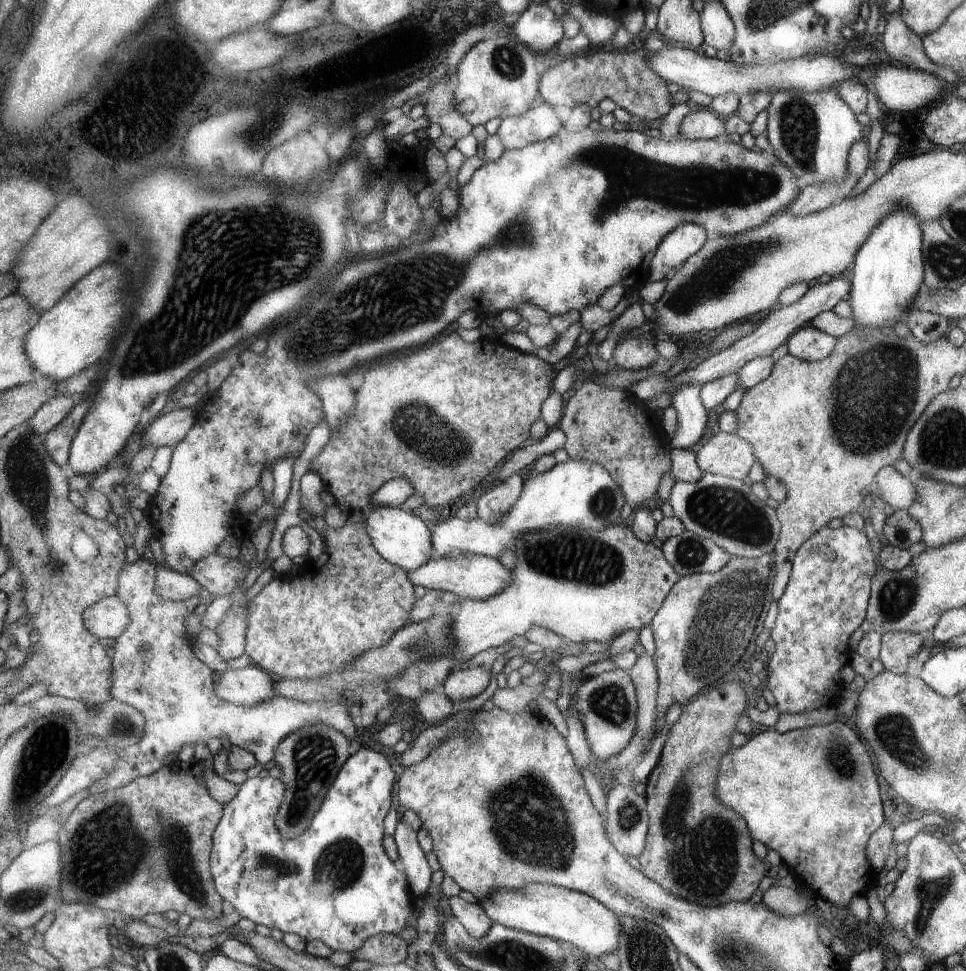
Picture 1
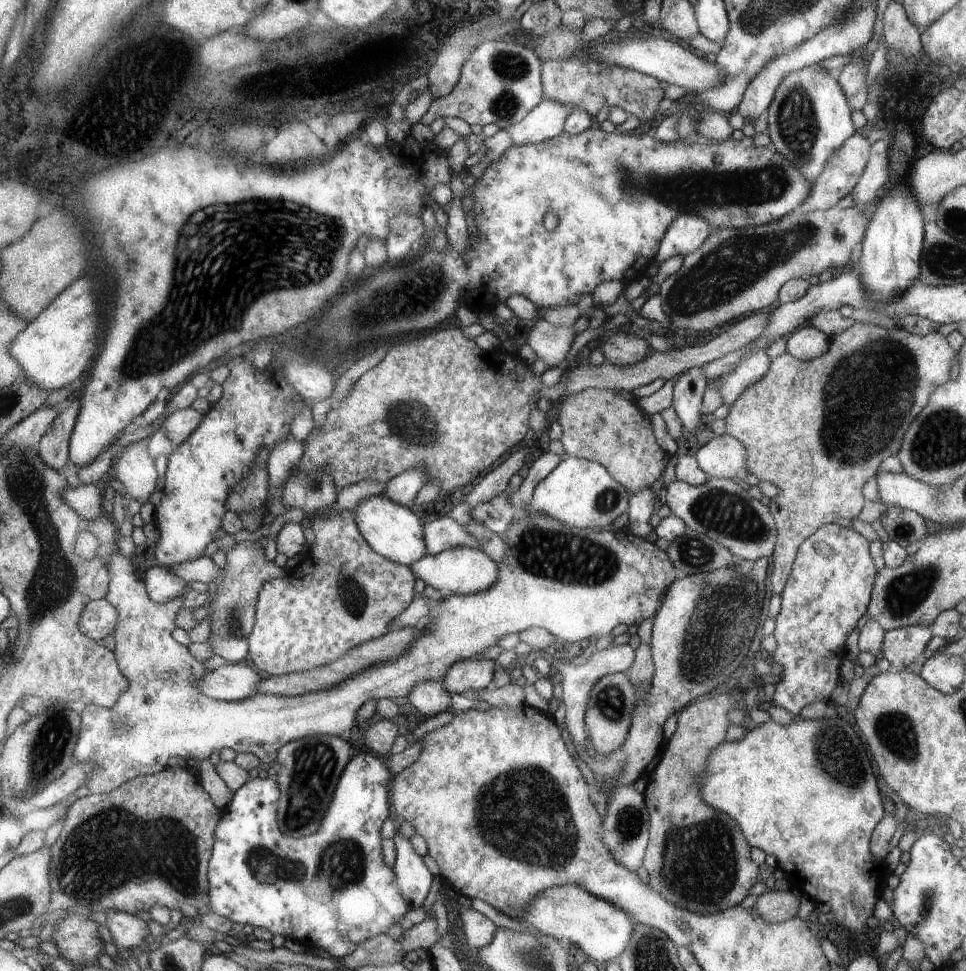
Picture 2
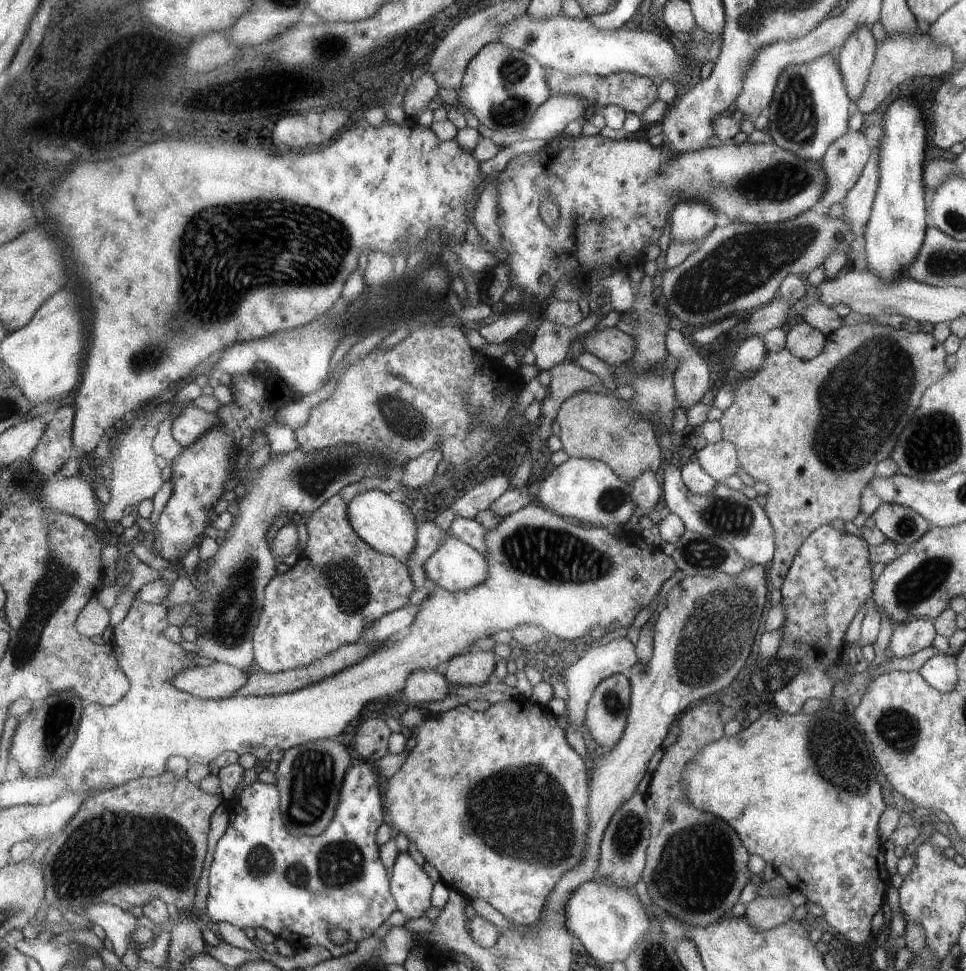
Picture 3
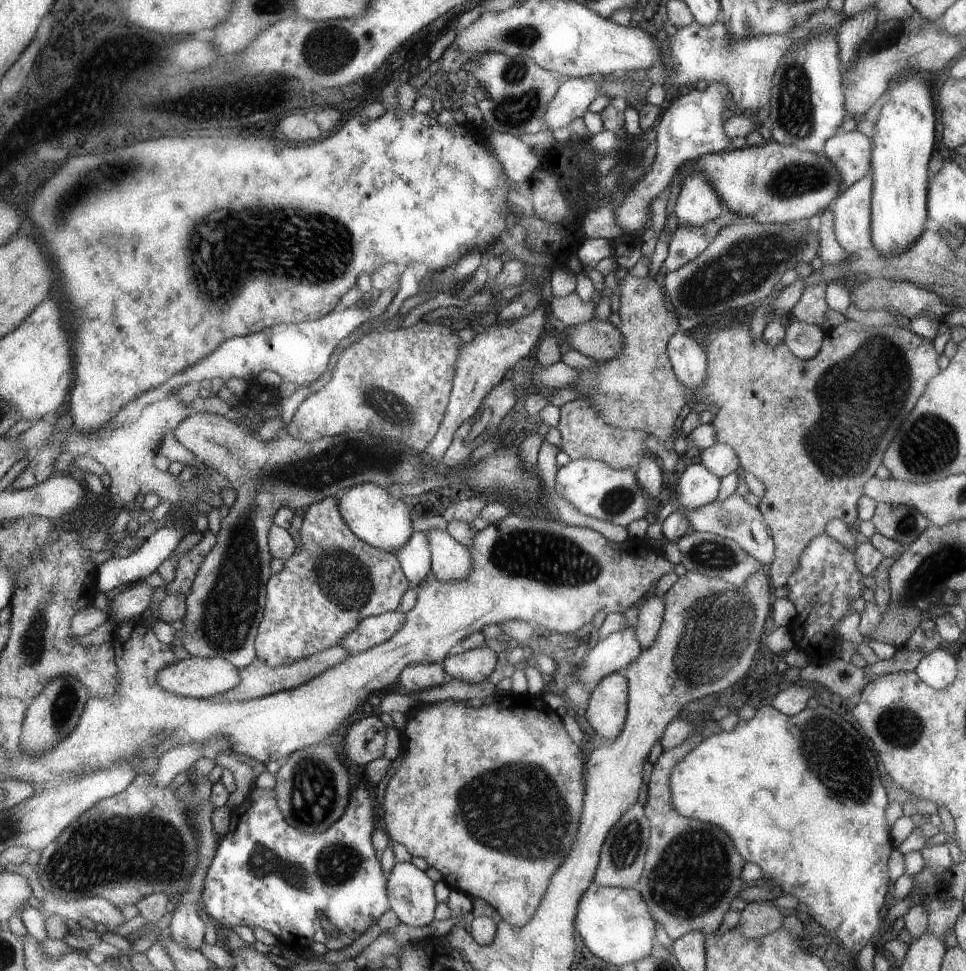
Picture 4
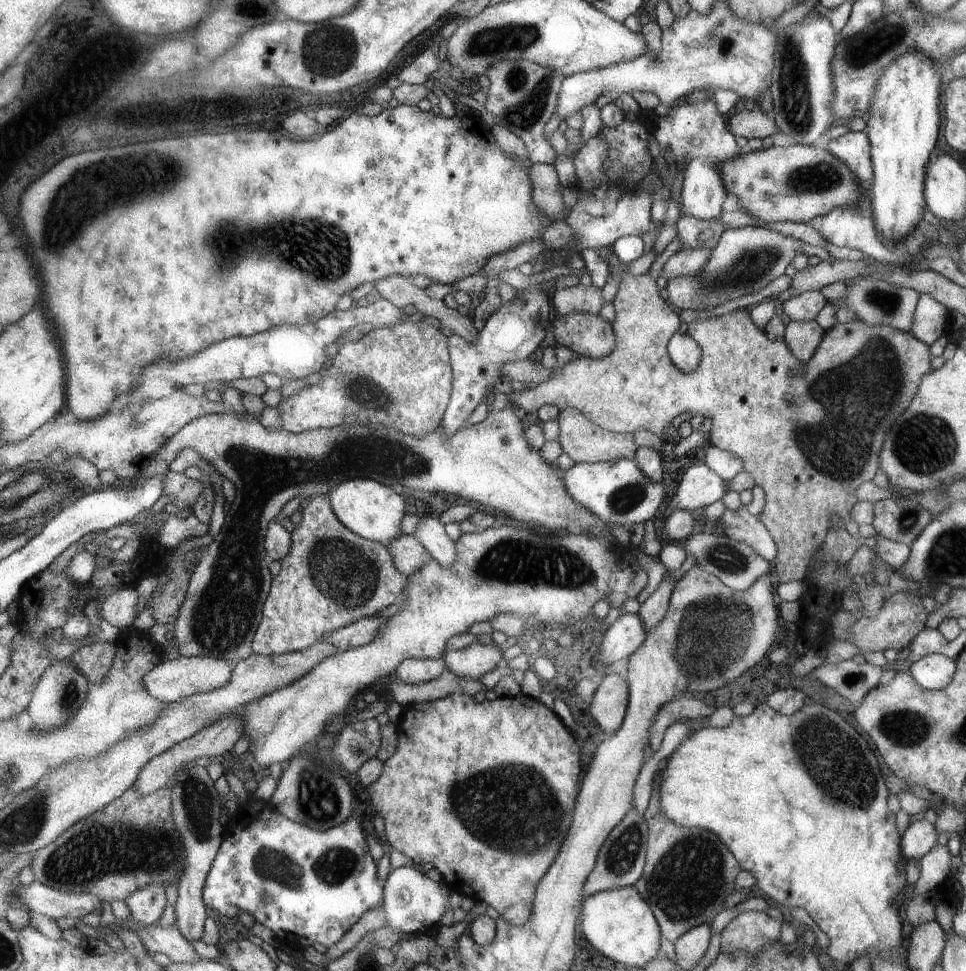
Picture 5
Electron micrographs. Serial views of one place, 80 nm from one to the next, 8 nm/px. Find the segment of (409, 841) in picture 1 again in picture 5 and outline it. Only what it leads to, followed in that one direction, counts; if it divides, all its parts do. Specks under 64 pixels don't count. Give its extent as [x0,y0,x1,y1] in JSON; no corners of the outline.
[382,865,453,934]

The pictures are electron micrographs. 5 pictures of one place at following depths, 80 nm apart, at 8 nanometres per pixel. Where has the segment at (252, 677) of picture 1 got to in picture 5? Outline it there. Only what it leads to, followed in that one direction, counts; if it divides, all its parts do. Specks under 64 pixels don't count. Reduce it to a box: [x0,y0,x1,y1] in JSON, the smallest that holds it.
[144,657,234,703]

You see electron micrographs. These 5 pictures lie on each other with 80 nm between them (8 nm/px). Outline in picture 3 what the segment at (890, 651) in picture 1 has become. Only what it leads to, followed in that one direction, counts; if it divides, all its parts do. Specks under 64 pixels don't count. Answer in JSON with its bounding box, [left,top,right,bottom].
[888,617,935,658]

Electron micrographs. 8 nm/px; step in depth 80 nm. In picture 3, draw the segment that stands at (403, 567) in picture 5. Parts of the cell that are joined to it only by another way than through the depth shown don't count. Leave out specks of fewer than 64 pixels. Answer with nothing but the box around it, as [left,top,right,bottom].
[407,521,455,588]

